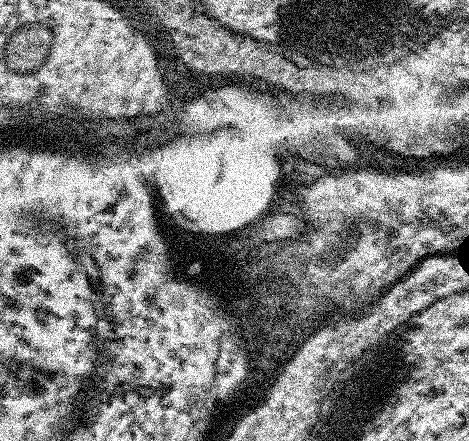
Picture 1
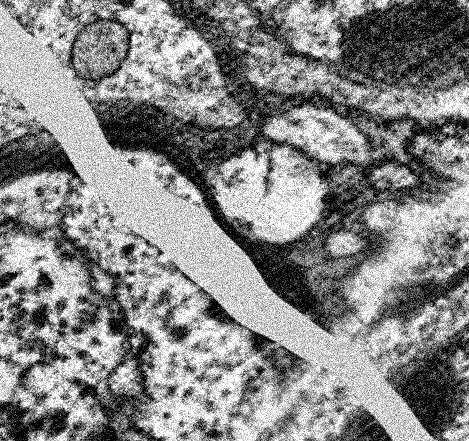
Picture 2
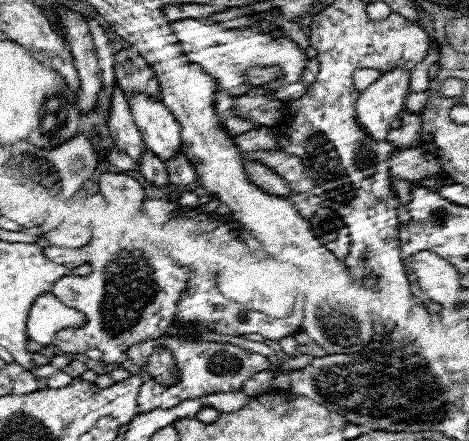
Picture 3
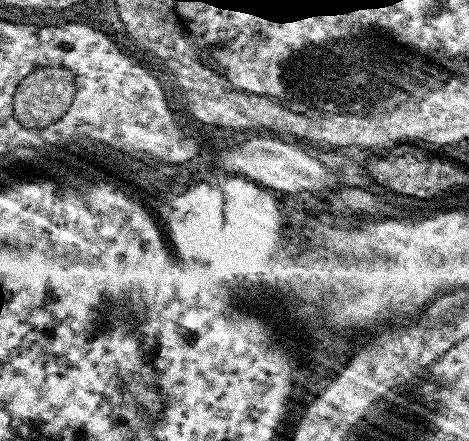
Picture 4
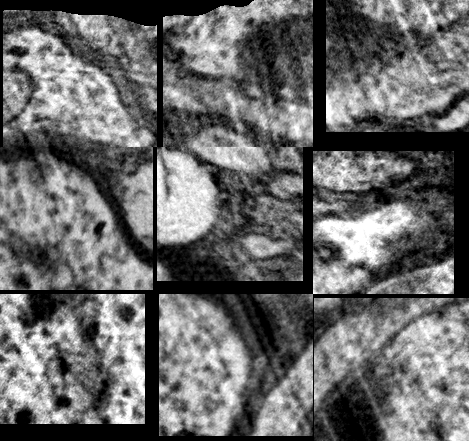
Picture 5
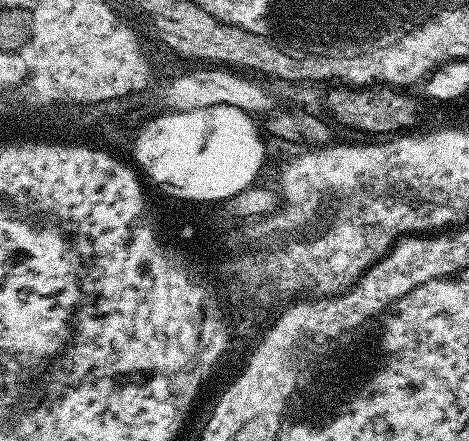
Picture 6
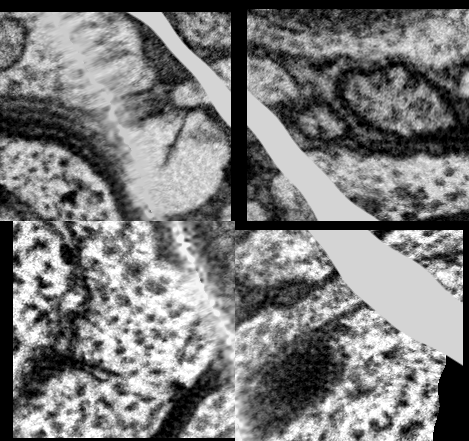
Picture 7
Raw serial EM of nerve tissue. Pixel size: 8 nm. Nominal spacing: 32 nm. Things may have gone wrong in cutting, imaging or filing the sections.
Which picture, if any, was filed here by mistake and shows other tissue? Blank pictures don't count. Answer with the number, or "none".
3

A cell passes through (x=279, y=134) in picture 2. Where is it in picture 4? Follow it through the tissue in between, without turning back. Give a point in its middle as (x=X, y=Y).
(x=269, y=162)

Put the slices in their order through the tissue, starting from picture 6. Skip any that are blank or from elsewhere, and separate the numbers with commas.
6, 1, 7, 2, 4, 5

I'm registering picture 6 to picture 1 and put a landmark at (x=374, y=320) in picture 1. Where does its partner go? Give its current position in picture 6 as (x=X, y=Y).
(x=353, y=301)

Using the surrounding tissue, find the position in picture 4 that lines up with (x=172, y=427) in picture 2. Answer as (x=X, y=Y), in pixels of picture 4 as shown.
(x=186, y=436)

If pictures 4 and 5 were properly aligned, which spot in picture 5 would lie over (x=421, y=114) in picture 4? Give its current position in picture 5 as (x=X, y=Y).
(x=379, y=89)

